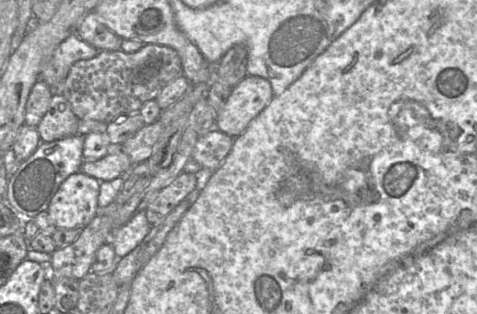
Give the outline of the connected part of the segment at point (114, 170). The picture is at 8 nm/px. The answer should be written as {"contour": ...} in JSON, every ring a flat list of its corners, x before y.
{"contour":[[111,144,110,153,99,160,84,160,80,171,101,182,126,176,132,166,129,156,121,150,121,145]]}

